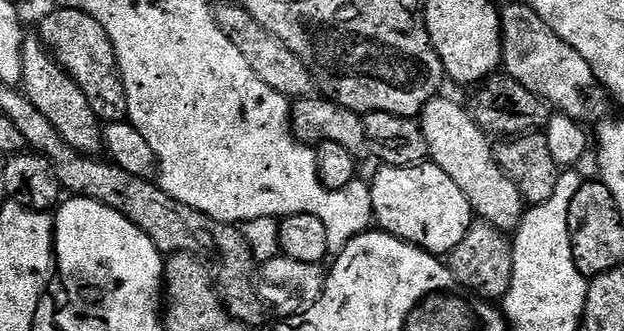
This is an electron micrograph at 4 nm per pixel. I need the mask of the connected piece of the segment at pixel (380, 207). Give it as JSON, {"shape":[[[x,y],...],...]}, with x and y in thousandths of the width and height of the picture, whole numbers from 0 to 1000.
{"shape":[[[691,489],[662,508],[606,505],[591,556],[598,662],[603,686],[623,701],[702,779],[721,761],[748,719],[748,695],[761,671],[761,644],[748,586],[729,562],[728,544]]]}

